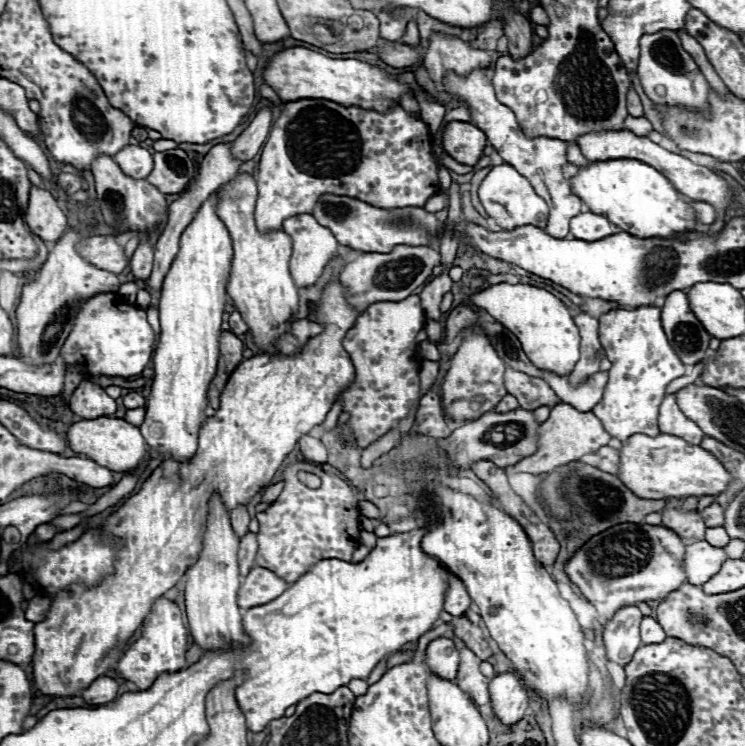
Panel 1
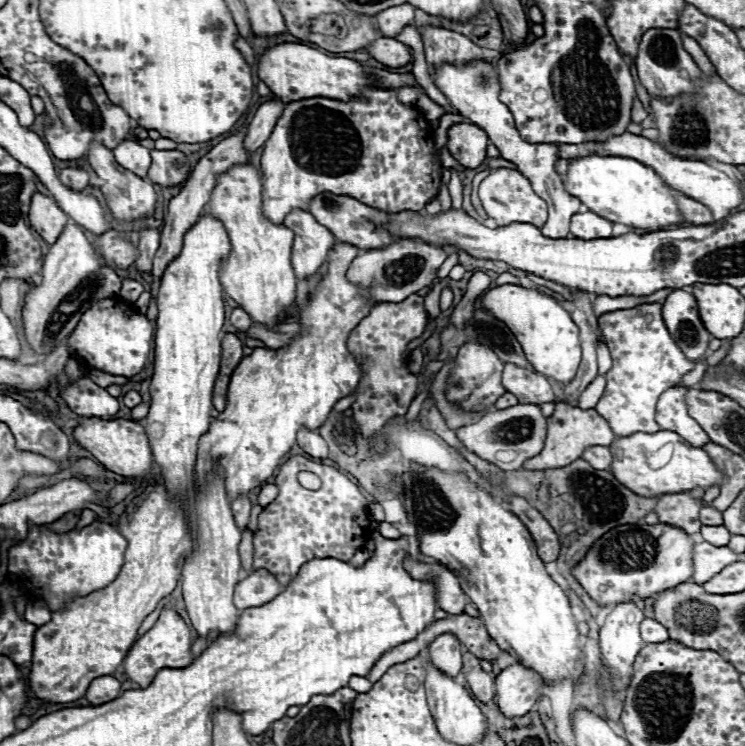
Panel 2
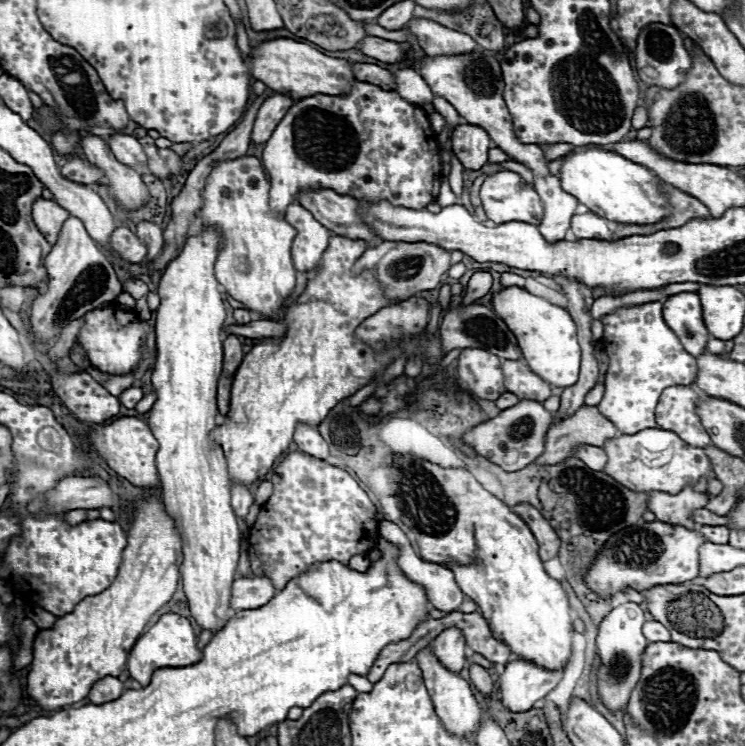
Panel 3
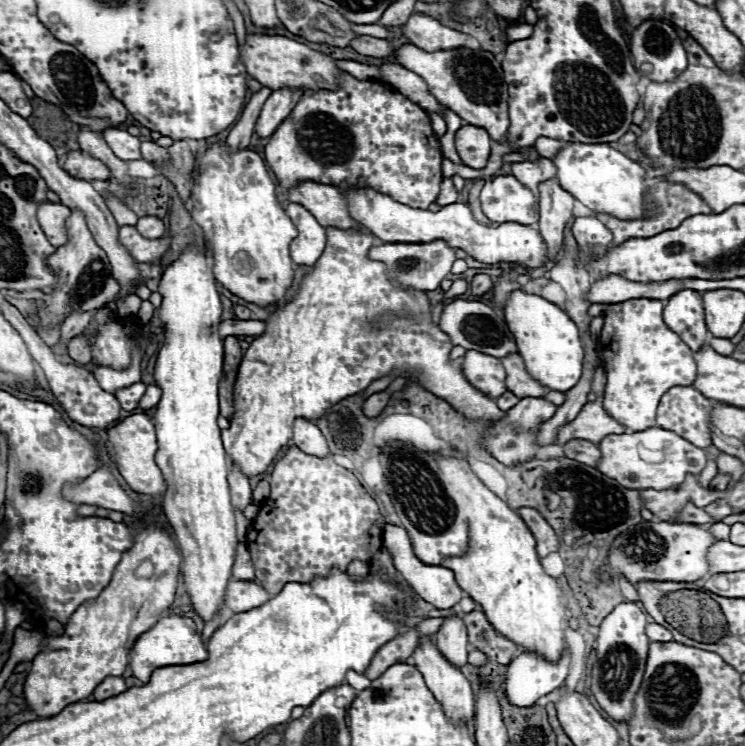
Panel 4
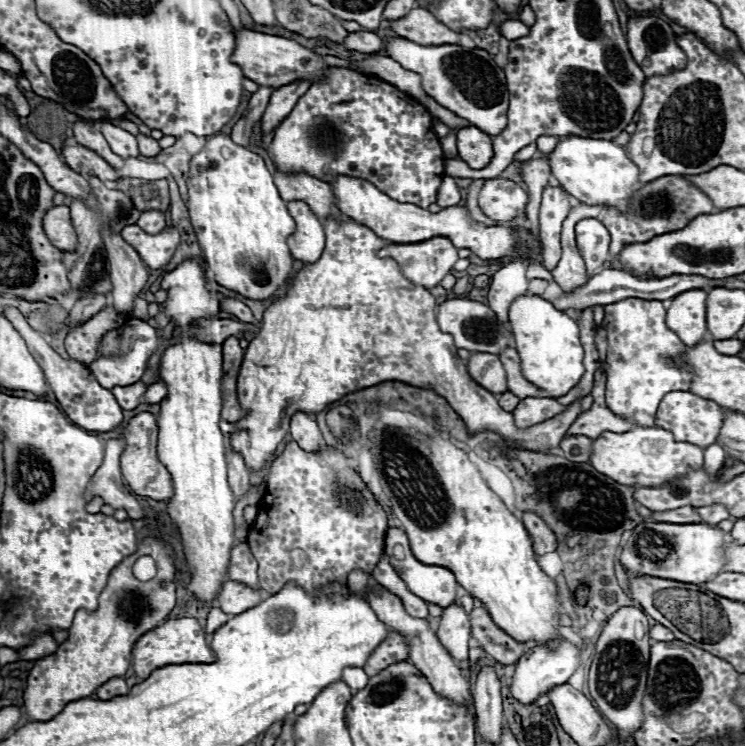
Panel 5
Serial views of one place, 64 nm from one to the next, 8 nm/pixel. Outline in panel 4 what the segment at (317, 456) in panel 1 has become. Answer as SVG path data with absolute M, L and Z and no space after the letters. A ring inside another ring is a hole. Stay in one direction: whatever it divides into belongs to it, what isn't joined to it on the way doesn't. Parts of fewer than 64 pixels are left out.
M296 418L292 426L292 442L306 454L312 456L326 456L328 454L328 444L320 432L320 428L306 418Z

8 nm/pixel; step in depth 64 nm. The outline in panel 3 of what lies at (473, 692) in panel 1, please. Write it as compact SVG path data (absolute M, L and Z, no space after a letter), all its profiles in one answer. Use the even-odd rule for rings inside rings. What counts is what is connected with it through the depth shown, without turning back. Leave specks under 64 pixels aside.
M468 662L468 666L470 666L470 680L472 680L472 684L478 688L480 694L490 696L492 690L494 690L494 684L492 684L490 674L486 672L486 668L482 668L478 664L470 664L470 662Z

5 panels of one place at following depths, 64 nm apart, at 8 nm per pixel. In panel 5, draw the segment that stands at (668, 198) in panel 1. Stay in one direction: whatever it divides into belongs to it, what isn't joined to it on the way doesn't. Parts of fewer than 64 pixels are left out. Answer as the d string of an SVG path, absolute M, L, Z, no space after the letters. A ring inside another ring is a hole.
M560 136L556 148L548 154L548 164L560 186L584 204L604 204L626 210L632 194L642 186L638 182L638 166L626 156L626 150L612 140Z

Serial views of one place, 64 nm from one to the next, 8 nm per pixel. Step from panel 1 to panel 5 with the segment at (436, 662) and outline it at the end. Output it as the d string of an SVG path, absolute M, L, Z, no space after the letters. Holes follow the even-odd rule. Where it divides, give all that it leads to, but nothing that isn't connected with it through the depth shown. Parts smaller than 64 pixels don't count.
M450 604L442 612L440 628L436 630L442 646L456 658L468 658L468 640L470 640L470 618L460 604Z

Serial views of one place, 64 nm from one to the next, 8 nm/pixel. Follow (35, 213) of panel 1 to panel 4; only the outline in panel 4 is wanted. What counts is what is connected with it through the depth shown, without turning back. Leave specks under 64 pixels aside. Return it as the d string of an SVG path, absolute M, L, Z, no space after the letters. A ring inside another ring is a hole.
M42 204L38 208L38 222L44 230L44 234L48 236L50 244L60 248L68 242L68 232L66 232L66 220L70 216L70 208L62 206L62 204Z

